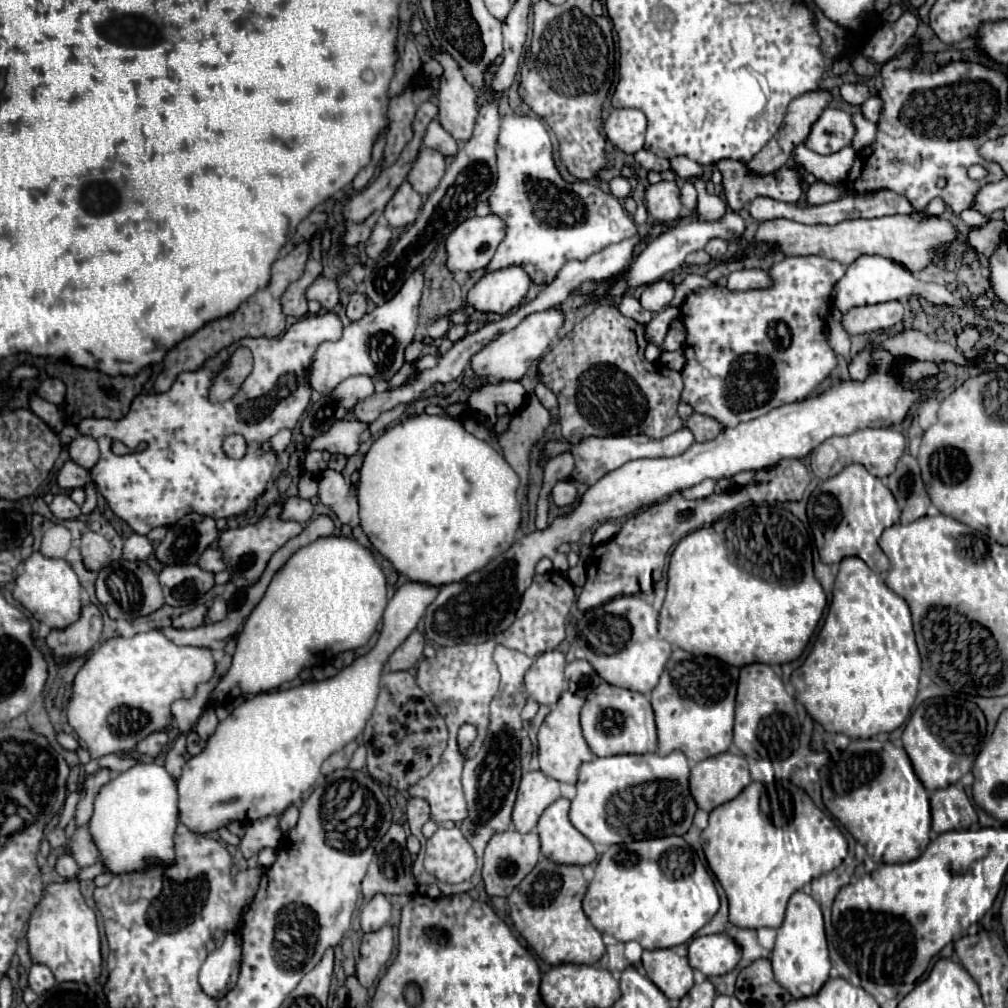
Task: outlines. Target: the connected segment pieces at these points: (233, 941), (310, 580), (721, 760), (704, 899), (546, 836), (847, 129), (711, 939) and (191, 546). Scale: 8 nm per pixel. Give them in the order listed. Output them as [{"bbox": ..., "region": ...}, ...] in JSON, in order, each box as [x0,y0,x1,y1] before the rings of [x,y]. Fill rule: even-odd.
[{"bbox":[199,933,241,999],"region":[[[227,933],[225,943],[207,955],[199,971],[199,983],[209,997],[219,999],[227,991],[225,985],[229,985],[231,971],[239,969],[241,961],[239,949],[241,949],[241,939],[237,937],[237,933]]]},{"bbox":[211,537,387,703],"region":[[[321,537],[321,539],[317,539],[317,541],[313,541],[313,543],[305,545],[305,547],[301,547],[301,549],[275,573],[275,577],[273,577],[271,585],[269,585],[265,597],[257,603],[257,607],[253,609],[253,613],[247,617],[245,627],[243,627],[243,631],[241,631],[239,637],[237,637],[237,649],[235,649],[235,653],[233,653],[233,663],[231,663],[227,675],[217,683],[217,687],[215,687],[213,695],[211,695],[211,699],[213,699],[215,703],[223,703],[225,699],[239,697],[241,693],[263,693],[263,691],[277,689],[277,687],[283,685],[285,681],[293,681],[293,679],[301,673],[301,669],[305,669],[305,667],[315,667],[315,665],[319,665],[319,663],[329,663],[335,655],[339,655],[339,653],[343,653],[343,651],[351,651],[351,649],[357,649],[357,647],[367,645],[367,641],[371,639],[371,635],[373,635],[375,629],[377,629],[377,623],[379,623],[381,617],[383,617],[383,611],[385,611],[385,605],[387,605],[387,597],[385,597],[385,595],[387,595],[385,575],[383,575],[379,563],[377,563],[375,557],[373,557],[365,547],[361,547],[355,539],[351,539],[351,537]]]},{"bbox":[689,751,751,811],"region":[[[725,751],[697,763],[691,769],[689,783],[699,809],[713,811],[717,805],[735,799],[751,783],[749,763],[743,755]]]},{"bbox":[583,837,720,949],"region":[[[661,837],[611,845],[595,867],[595,877],[583,899],[583,911],[597,931],[613,935],[617,941],[637,941],[643,949],[669,949],[687,943],[717,913],[720,899],[711,875],[699,867],[695,851],[683,837]]]},{"bbox":[539,799,597,865],"region":[[[557,799],[539,819],[541,851],[547,859],[567,865],[587,865],[597,859],[593,843],[569,821],[569,799]]]},{"bbox":[805,107,855,155],"region":[[[827,107],[821,113],[821,117],[813,123],[811,133],[805,141],[805,147],[819,155],[829,155],[849,145],[853,135],[855,135],[855,129],[853,129],[851,117],[841,109]]]},{"bbox":[689,935,741,977],"region":[[[727,935],[695,937],[689,943],[689,965],[707,977],[725,975],[735,969],[741,959],[737,943]]]},{"bbox":[157,511,219,565],"region":[[[189,511],[187,525],[177,523],[169,527],[165,539],[157,547],[157,557],[165,565],[197,563],[199,555],[211,543],[215,543],[217,537],[219,537],[219,531],[215,527],[215,519]]]}]

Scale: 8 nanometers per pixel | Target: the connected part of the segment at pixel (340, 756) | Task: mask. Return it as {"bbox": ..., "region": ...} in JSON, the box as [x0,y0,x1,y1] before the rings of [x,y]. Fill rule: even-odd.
{"bbox":[321,741,357,775],"region":[[[353,741],[353,743],[349,743],[349,745],[345,745],[341,751],[333,753],[333,755],[323,763],[321,773],[323,773],[323,775],[329,775],[333,769],[345,769],[345,767],[349,765],[349,761],[351,761],[355,749],[357,749],[357,743]]]}

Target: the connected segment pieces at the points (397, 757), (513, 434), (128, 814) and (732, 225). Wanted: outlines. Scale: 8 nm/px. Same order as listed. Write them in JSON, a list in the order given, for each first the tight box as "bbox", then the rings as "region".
[{"bbox":[363,671,447,791],"region":[[[385,671],[381,675],[377,707],[363,733],[363,743],[367,747],[367,769],[371,777],[381,785],[405,791],[441,759],[447,745],[447,727],[429,697],[417,689],[415,677],[409,671]]]},{"bbox":[499,393,549,495],"region":[[[529,393],[525,407],[521,407],[521,411],[511,419],[509,429],[499,439],[505,459],[521,479],[519,487],[521,495],[525,493],[527,487],[529,449],[543,435],[547,425],[549,425],[549,411],[539,403],[535,393]]]},{"bbox":[89,763,179,875],"region":[[[137,763],[125,773],[119,773],[95,797],[93,815],[89,819],[89,835],[101,851],[101,861],[113,875],[127,871],[147,871],[153,865],[175,865],[175,831],[179,825],[177,815],[177,785],[173,775],[159,763]]]},{"bbox":[611,209,749,295],"region":[[[727,209],[727,213],[717,219],[717,221],[681,221],[677,223],[675,227],[667,229],[665,233],[661,233],[661,237],[655,237],[653,241],[649,241],[649,245],[645,247],[645,251],[633,259],[627,275],[623,279],[619,279],[613,287],[611,287],[611,293],[613,295],[623,295],[629,287],[637,287],[637,285],[647,285],[647,283],[655,283],[659,279],[665,277],[665,273],[671,273],[671,271],[677,271],[685,265],[685,257],[693,251],[699,251],[703,249],[711,239],[723,239],[727,243],[735,243],[737,247],[745,247],[749,245],[749,239],[745,237],[745,221],[731,209]]]}]

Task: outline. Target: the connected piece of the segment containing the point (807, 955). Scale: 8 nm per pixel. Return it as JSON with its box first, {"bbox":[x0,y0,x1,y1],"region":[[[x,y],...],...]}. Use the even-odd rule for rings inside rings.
{"bbox":[771,891,831,999],"region":[[[803,891],[791,895],[785,921],[777,929],[777,941],[771,951],[771,963],[773,963],[773,973],[777,977],[777,983],[789,989],[789,993],[795,999],[819,993],[825,981],[829,979],[831,959],[829,959],[829,949],[827,949],[827,939],[823,929],[823,915],[819,903],[811,895]],[[801,985],[809,985],[811,989],[797,989]]]}

